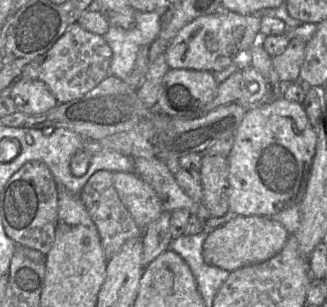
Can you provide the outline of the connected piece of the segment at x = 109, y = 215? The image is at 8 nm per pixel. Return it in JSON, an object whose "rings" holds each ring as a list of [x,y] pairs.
{"rings":[[[99,170],[95,172],[83,187],[80,197],[98,230],[107,259],[114,256],[129,239],[143,235],[144,229],[136,225],[120,199],[113,184],[113,173],[111,171]]]}

